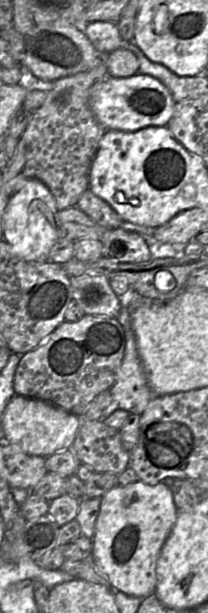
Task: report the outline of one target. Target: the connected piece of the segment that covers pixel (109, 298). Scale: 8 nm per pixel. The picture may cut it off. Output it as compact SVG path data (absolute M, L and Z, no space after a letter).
M83 274L70 277L73 303L77 304L85 315L105 315L116 318L121 310L121 301L112 290L109 278L105 275Z

